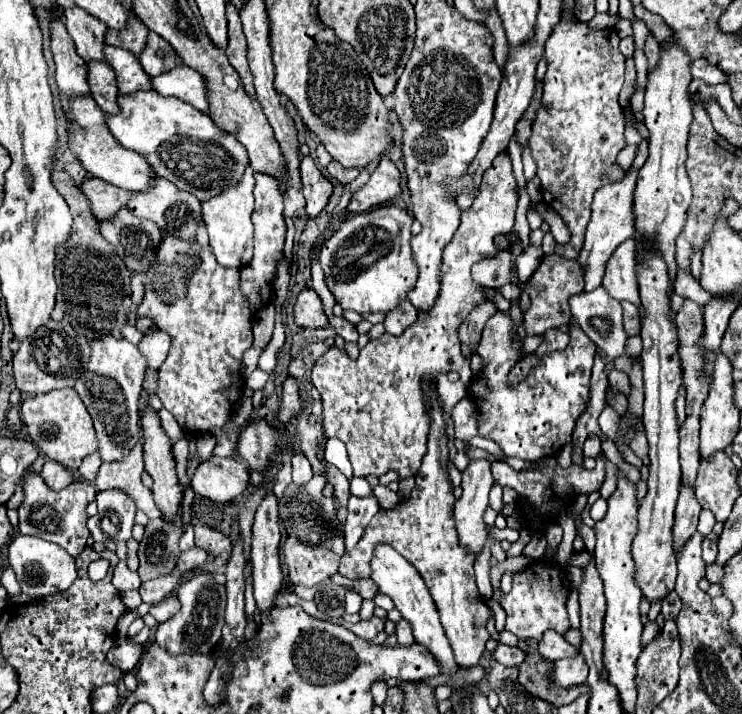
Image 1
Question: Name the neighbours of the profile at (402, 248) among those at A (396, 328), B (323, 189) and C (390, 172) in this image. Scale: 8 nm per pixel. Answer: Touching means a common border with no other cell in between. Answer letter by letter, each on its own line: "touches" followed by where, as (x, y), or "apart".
A: touches (396, 306)
B: apart
C: touches (369, 209)

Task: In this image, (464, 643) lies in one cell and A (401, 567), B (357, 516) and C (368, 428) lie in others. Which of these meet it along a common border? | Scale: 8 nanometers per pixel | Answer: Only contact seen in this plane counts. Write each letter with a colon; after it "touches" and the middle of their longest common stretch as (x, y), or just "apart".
A: touches (426, 587)
B: touches (363, 531)
C: touches (428, 419)

